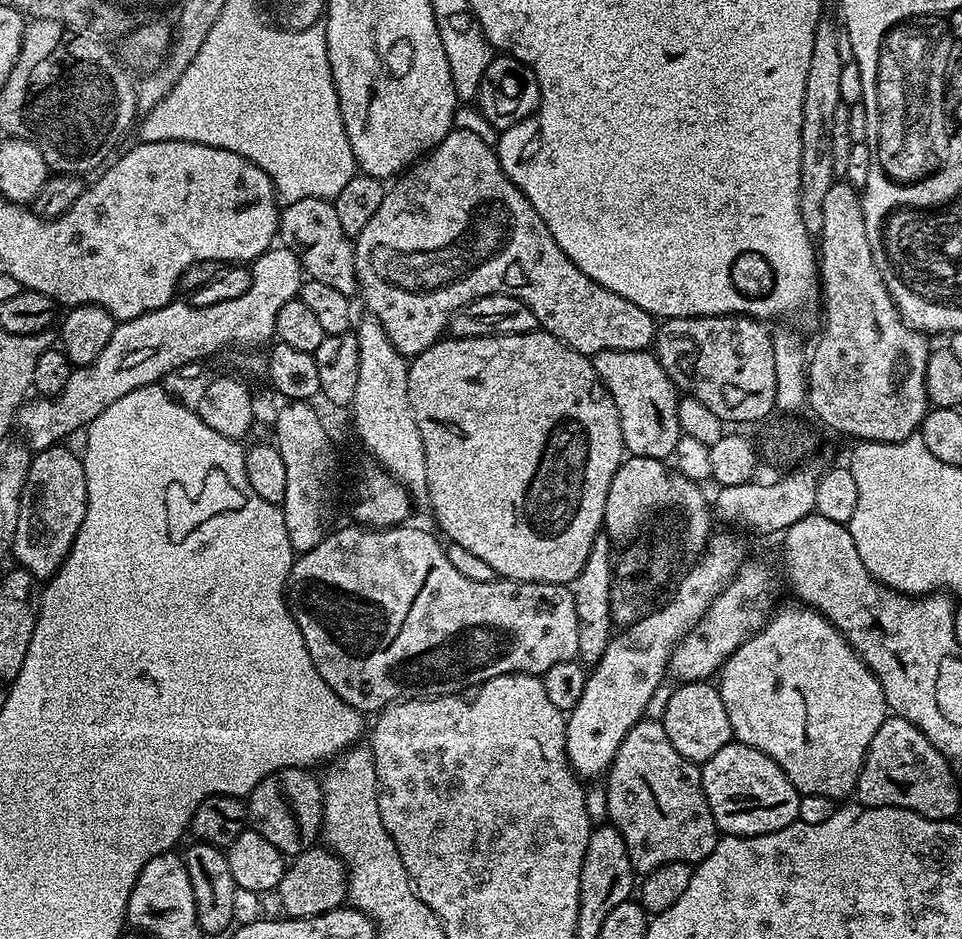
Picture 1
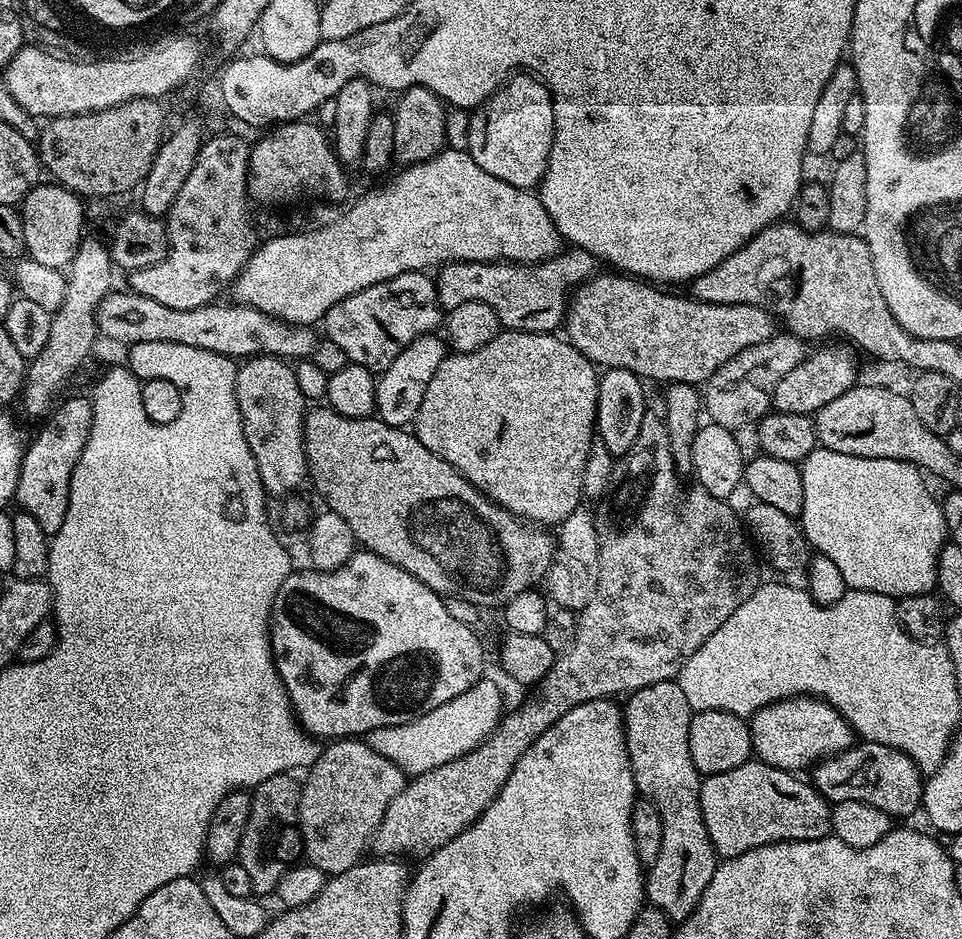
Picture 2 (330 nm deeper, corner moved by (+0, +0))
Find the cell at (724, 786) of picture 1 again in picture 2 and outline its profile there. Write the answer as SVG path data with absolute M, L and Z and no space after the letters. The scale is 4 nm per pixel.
M759 758L748 760L742 766L734 766L734 770L722 770L722 774L703 777L700 781L702 818L717 857L737 856L746 850L783 840L817 840L829 835L832 830L832 804L807 779L800 778L799 775L765 764Z

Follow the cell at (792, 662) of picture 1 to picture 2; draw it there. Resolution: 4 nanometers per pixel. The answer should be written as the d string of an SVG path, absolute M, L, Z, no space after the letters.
M792 696L788 700L779 700L762 710L758 710L750 718L752 729L752 750L765 764L780 768L783 772L799 773L799 768L811 769L829 756L837 756L844 749L852 747L854 733L851 724L842 718L834 706L824 700L817 700L815 696Z

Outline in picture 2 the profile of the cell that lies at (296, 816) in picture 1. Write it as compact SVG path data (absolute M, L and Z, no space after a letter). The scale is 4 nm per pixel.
M337 738L327 747L307 769L308 777L300 785L298 833L307 863L331 878L365 859L364 851L373 843L386 806L404 789L406 774L390 758L374 751L367 739Z

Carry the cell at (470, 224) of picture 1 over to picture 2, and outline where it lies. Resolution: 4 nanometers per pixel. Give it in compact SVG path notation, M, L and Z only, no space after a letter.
M597 274L585 280L573 291L568 311L562 325L567 339L581 354L601 369L621 368L630 370L645 382L664 380L665 385L703 385L704 381L730 358L766 342L774 334L774 318L766 310L749 304L711 304L692 299L691 295L674 296L673 291L665 290L652 282L645 282L627 274Z

